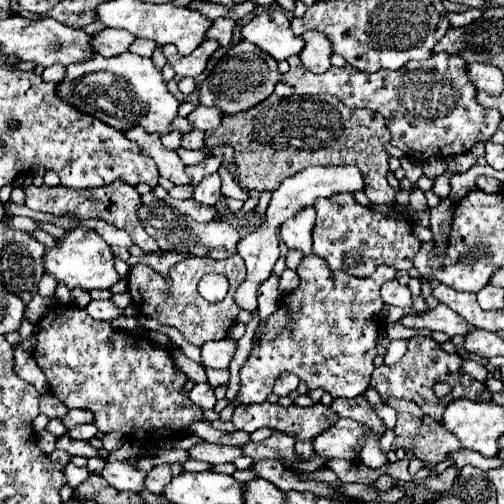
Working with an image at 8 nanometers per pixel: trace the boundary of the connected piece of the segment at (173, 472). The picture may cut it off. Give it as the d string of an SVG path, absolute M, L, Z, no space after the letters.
M162 464L162 466L154 466L148 476L146 476L146 490L154 492L154 494L162 494L164 488L170 484L170 480L174 476L178 476L182 470L182 464Z

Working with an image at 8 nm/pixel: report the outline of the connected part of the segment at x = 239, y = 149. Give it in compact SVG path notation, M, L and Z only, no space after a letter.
M320 94L320 96L292 96L292 98L278 98L270 96L258 106L234 114L234 116L224 116L220 128L214 128L212 132L206 132L206 146L218 146L218 144L232 144L234 146L234 160L238 164L238 178L244 188L250 190L270 190L274 192L284 178L300 172L306 166L358 166L364 174L366 180L366 196L374 206L386 204L392 206L396 190L388 184L386 172L388 172L388 154L384 150L384 144L390 142L390 132L384 124L384 118L378 112L372 110L354 110L344 106L336 96L330 94Z

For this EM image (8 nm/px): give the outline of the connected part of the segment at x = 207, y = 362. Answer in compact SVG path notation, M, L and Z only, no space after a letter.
M220 340L220 342L208 342L202 348L202 366L206 368L228 368L228 362L234 354L234 342L232 340Z

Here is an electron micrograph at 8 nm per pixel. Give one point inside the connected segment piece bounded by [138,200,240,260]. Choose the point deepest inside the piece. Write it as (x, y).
(174, 232)

